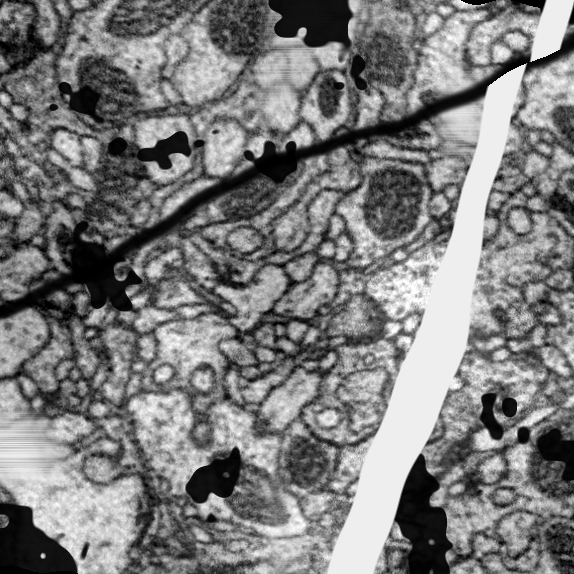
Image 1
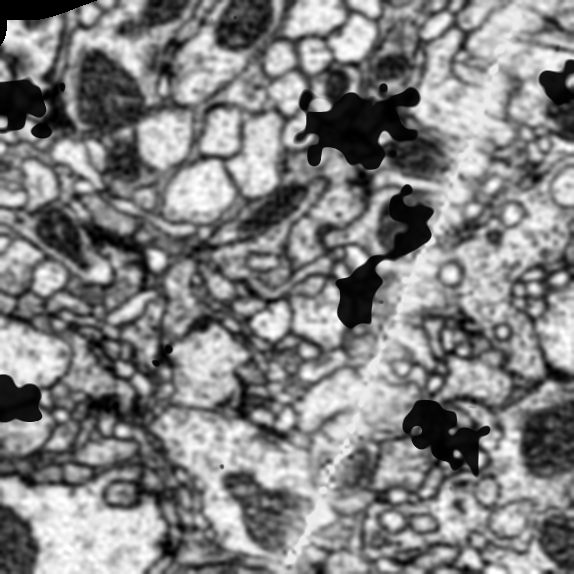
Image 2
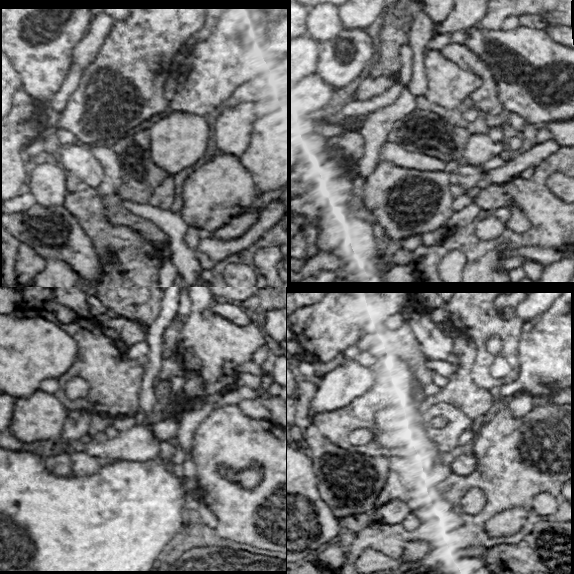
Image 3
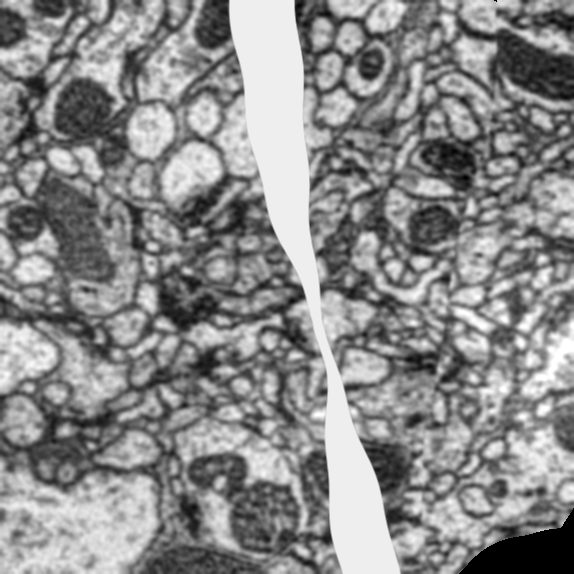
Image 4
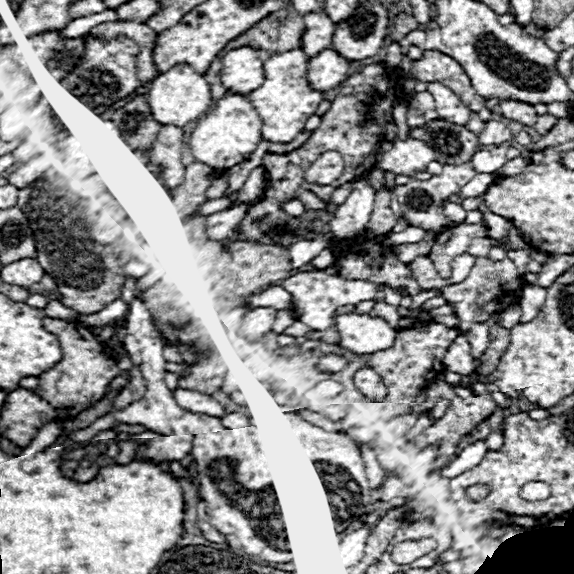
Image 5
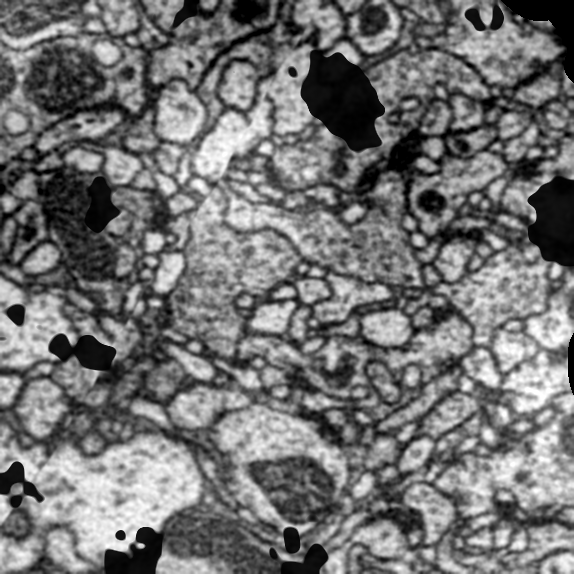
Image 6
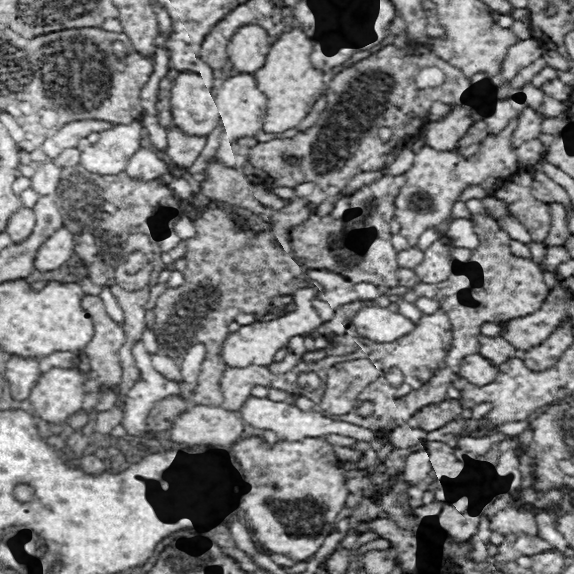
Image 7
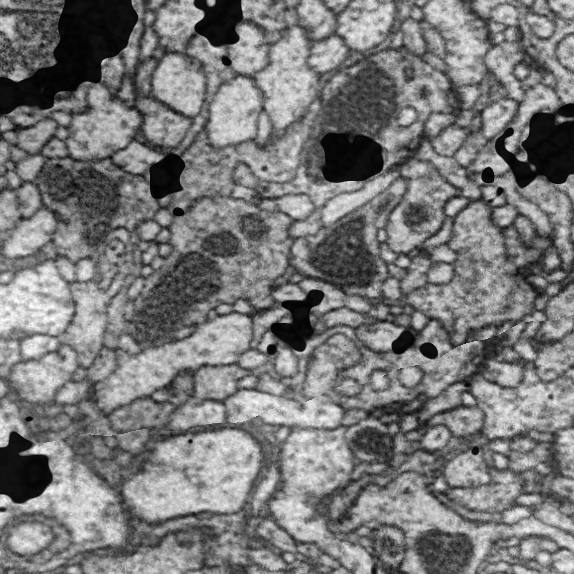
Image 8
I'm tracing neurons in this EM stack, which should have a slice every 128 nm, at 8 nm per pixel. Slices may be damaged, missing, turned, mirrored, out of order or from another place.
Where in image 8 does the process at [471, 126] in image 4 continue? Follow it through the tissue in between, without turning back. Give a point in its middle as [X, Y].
[448, 142]

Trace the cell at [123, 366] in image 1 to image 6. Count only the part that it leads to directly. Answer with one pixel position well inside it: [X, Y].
[76, 205]

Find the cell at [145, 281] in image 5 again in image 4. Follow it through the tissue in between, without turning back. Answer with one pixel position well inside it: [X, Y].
[147, 297]

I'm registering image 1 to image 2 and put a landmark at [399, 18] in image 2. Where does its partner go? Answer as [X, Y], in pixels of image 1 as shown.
[389, 14]

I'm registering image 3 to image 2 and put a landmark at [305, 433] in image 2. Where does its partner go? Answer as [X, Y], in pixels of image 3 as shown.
[308, 438]

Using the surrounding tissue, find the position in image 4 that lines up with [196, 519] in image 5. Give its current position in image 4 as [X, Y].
[181, 517]

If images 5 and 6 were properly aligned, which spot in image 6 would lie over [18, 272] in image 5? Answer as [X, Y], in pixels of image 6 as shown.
[37, 264]

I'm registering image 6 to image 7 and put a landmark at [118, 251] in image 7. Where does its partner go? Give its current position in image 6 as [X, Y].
[104, 253]

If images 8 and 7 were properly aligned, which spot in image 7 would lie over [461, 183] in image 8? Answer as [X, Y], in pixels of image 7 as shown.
[470, 169]

